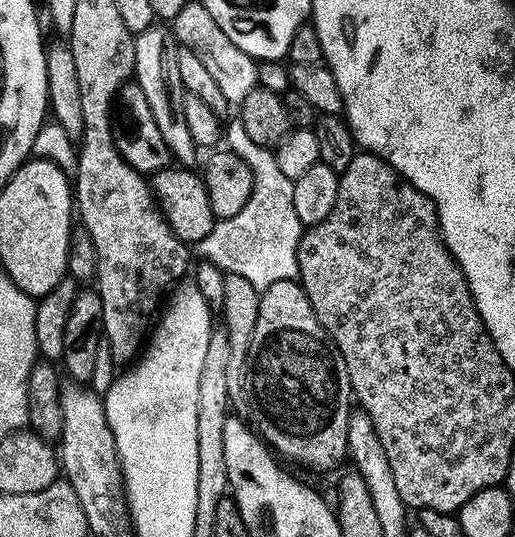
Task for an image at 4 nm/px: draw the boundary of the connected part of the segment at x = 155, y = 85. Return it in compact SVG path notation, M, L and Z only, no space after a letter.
M162 24L150 26L144 32L135 35L134 61L135 61L135 82L143 89L147 97L148 108L155 117L156 128L160 136L168 145L171 157L182 167L192 168L197 165L196 158L199 154L192 134L188 129L188 122L184 115L185 90L180 75L180 68L177 66L179 45L173 33Z

